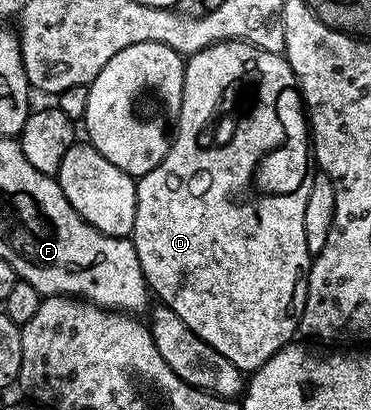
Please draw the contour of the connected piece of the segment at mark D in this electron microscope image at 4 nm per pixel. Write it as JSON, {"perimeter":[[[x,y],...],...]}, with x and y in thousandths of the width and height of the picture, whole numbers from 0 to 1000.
{"perimeter":[[[582,102],[574,112],[509,134],[499,144],[496,234],[474,315],[464,327],[458,366],[442,390],[410,420],[369,437],[367,537],[356,588],[367,624],[377,624],[377,654],[394,676],[394,695],[420,720],[434,744],[464,751],[528,820],[539,820],[582,859],[615,868],[655,907],[682,907],[717,885],[749,854],[763,854],[782,824],[809,805],[814,754],[825,739],[825,676],[836,668],[841,622],[819,585],[819,505],[830,500],[830,468],[852,422],[841,402],[841,339],[830,315],[830,280],[819,266],[803,198],[760,132],[736,132],[668,102]]]}

